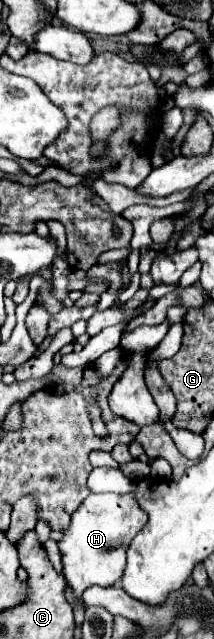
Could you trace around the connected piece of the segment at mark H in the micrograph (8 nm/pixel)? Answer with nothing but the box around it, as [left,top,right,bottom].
[58,493,148,601]

